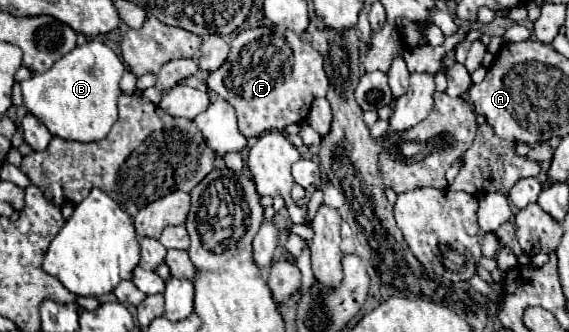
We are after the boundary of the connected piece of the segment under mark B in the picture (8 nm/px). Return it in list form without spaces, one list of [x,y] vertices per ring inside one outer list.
[[[87,41],[55,61],[49,71],[35,73],[23,81],[23,105],[51,135],[81,143],[101,141],[117,121],[117,99],[121,95],[119,81],[123,73],[125,65],[111,47],[101,41]]]

